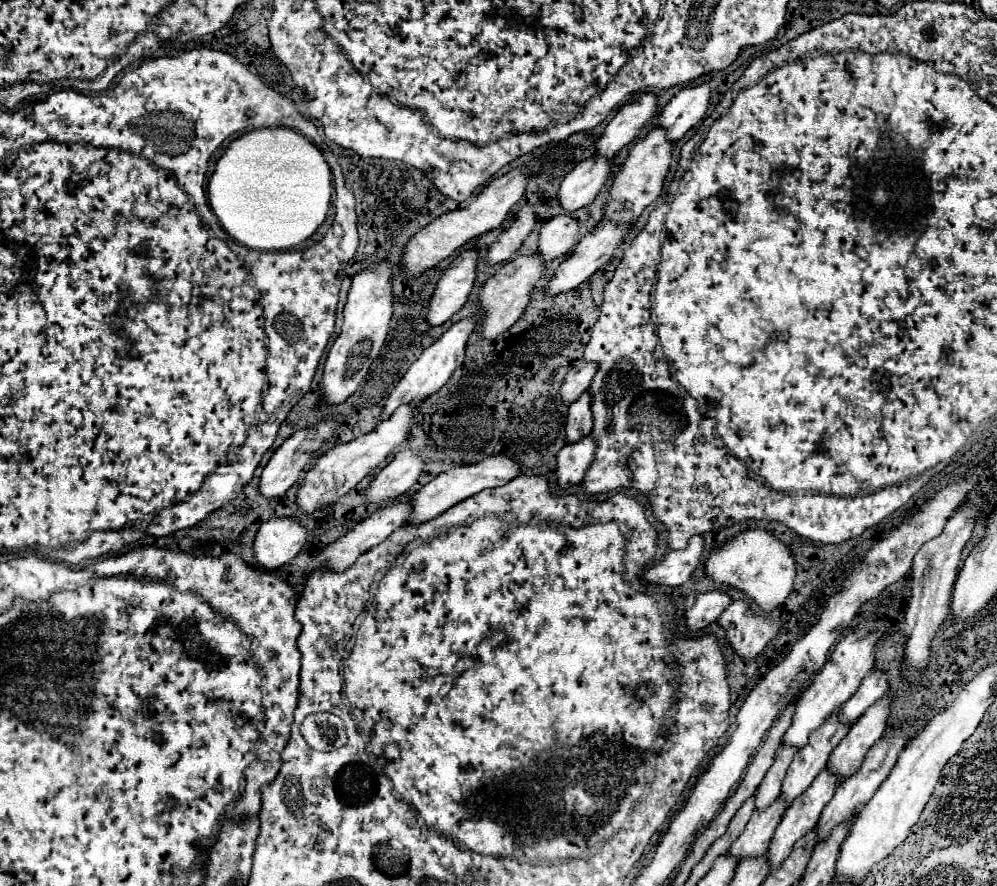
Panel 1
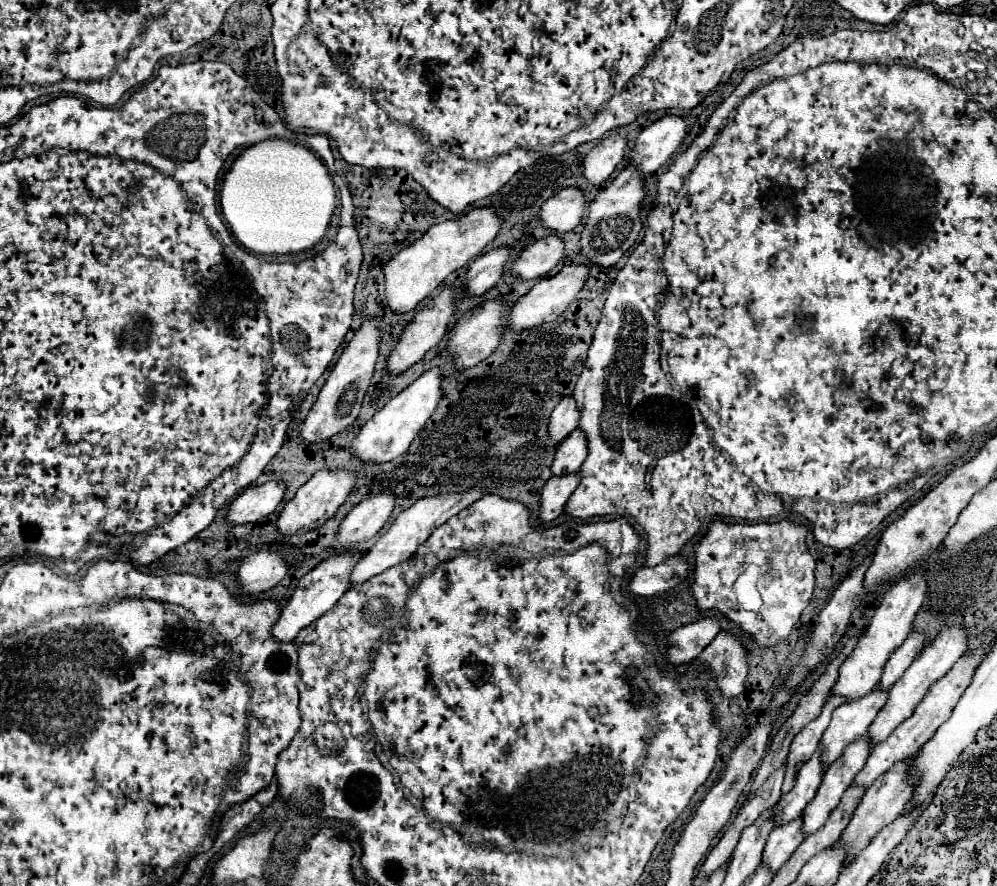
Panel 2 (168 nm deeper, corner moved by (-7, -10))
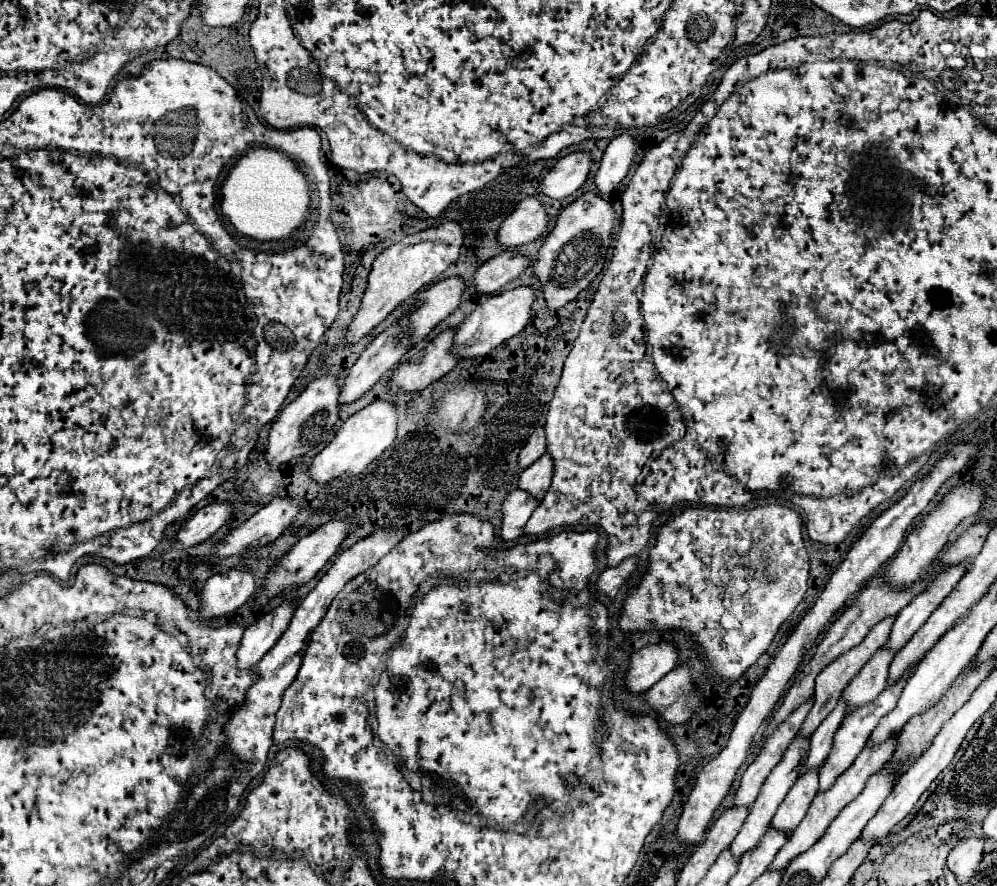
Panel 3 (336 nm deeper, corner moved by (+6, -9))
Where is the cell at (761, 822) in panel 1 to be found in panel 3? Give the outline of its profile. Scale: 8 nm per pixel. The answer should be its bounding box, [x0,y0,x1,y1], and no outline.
[801,699,847,773]

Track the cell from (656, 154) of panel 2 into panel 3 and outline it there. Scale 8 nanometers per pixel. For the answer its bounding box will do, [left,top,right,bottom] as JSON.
[595,135,637,195]

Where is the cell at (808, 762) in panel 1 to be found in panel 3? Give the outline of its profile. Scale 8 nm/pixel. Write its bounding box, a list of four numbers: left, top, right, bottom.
[843,647,897,709]

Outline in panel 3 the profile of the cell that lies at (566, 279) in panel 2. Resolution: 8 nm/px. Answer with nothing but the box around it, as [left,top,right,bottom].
[451,287,535,359]

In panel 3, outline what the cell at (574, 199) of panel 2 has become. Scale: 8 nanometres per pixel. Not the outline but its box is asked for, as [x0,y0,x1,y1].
[497,197,547,249]

